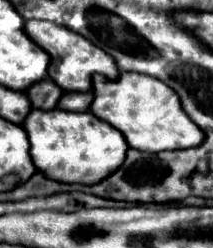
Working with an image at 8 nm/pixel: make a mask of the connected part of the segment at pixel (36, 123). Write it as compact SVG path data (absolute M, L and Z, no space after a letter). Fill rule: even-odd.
M33 109L23 127L27 129L27 137L31 141L31 157L35 161L35 167L59 183L97 185L123 165L125 153L129 149L123 135L93 113Z

